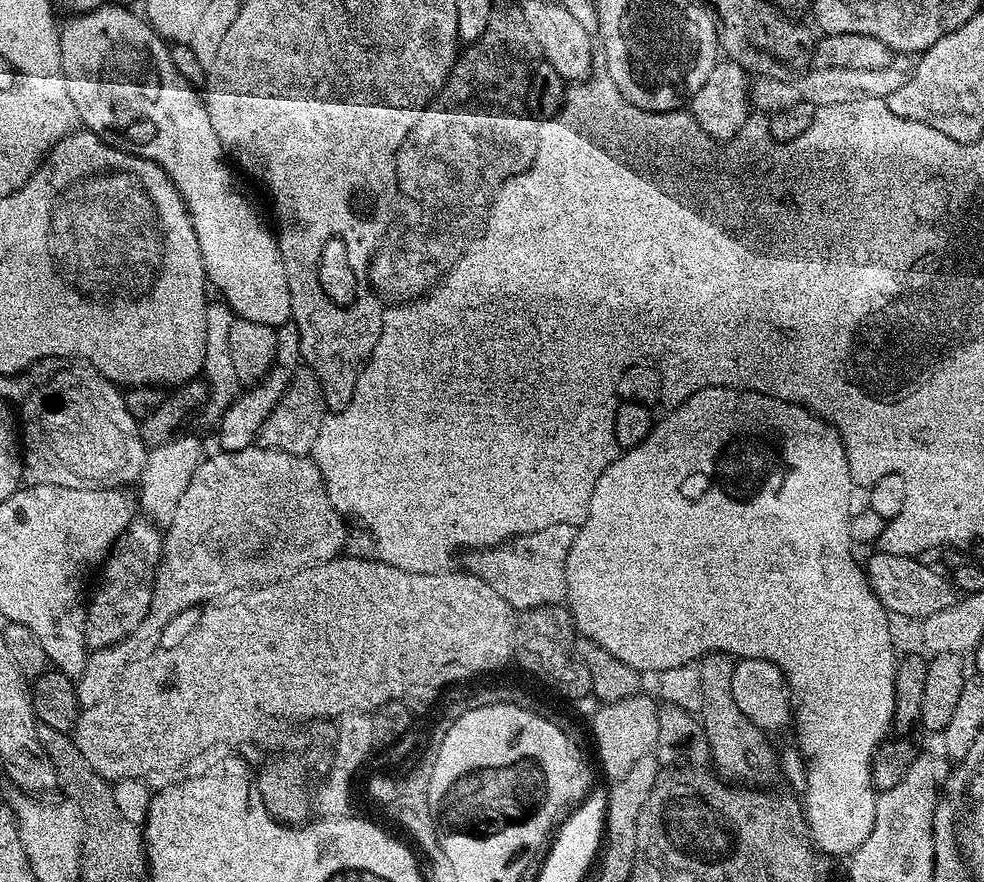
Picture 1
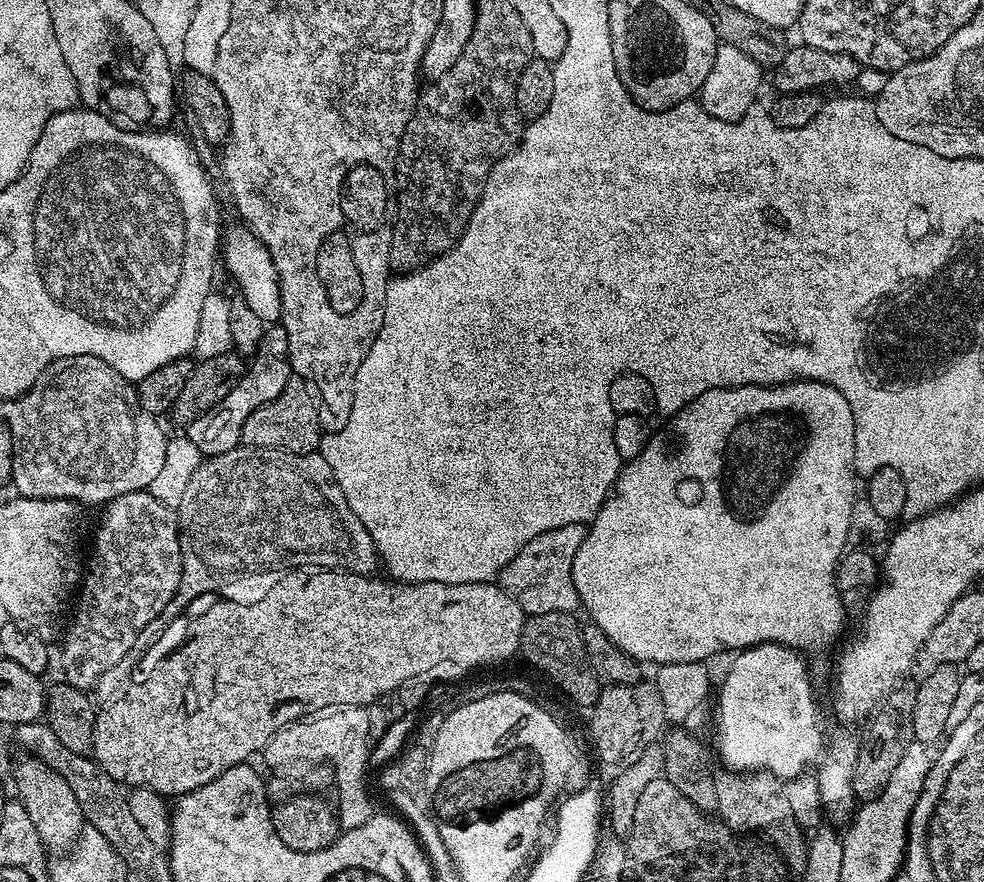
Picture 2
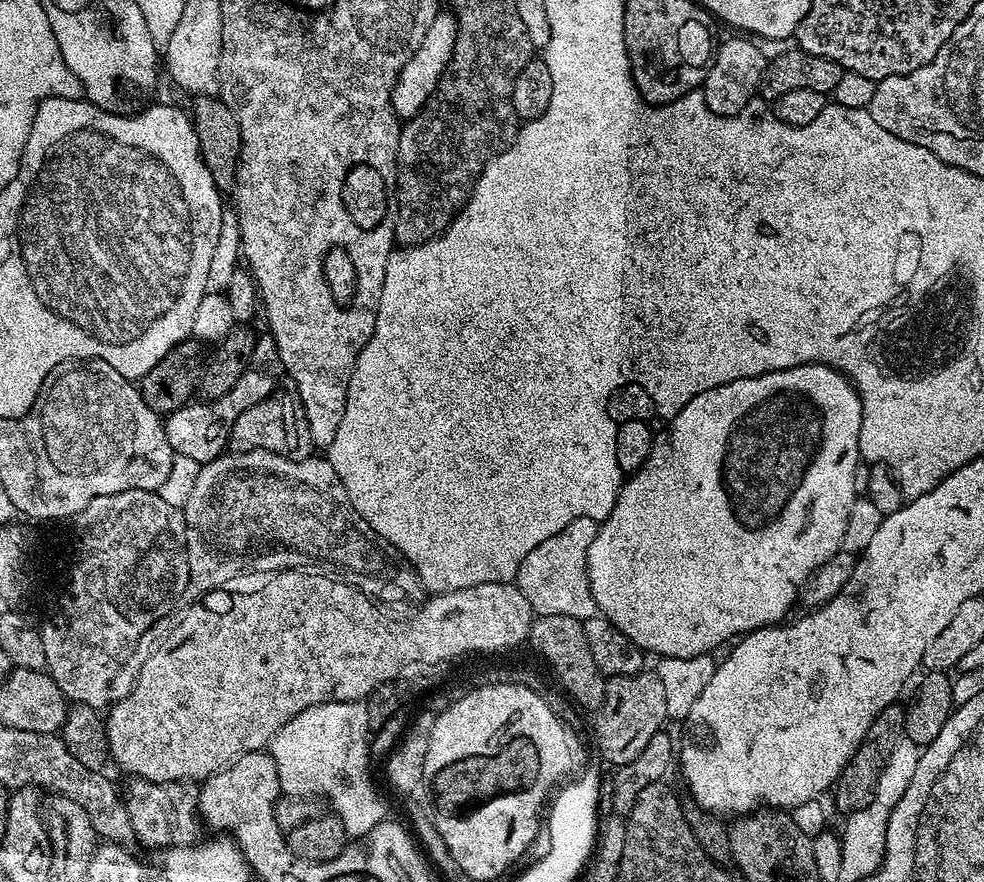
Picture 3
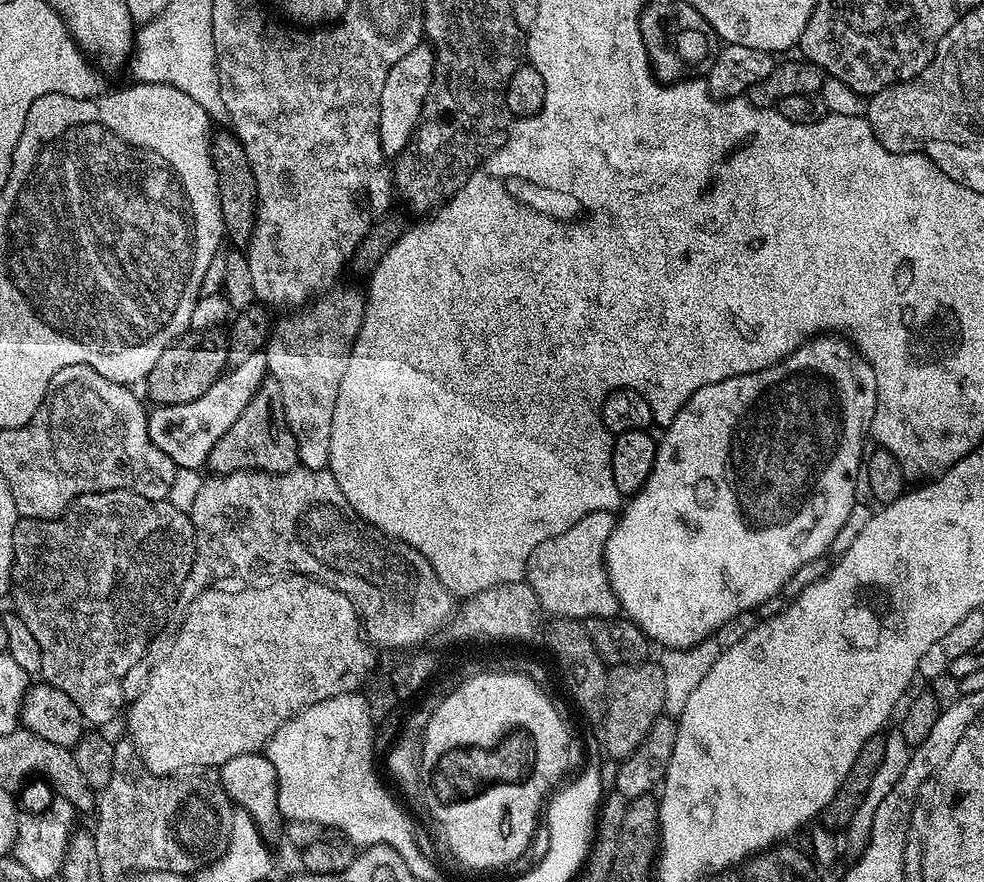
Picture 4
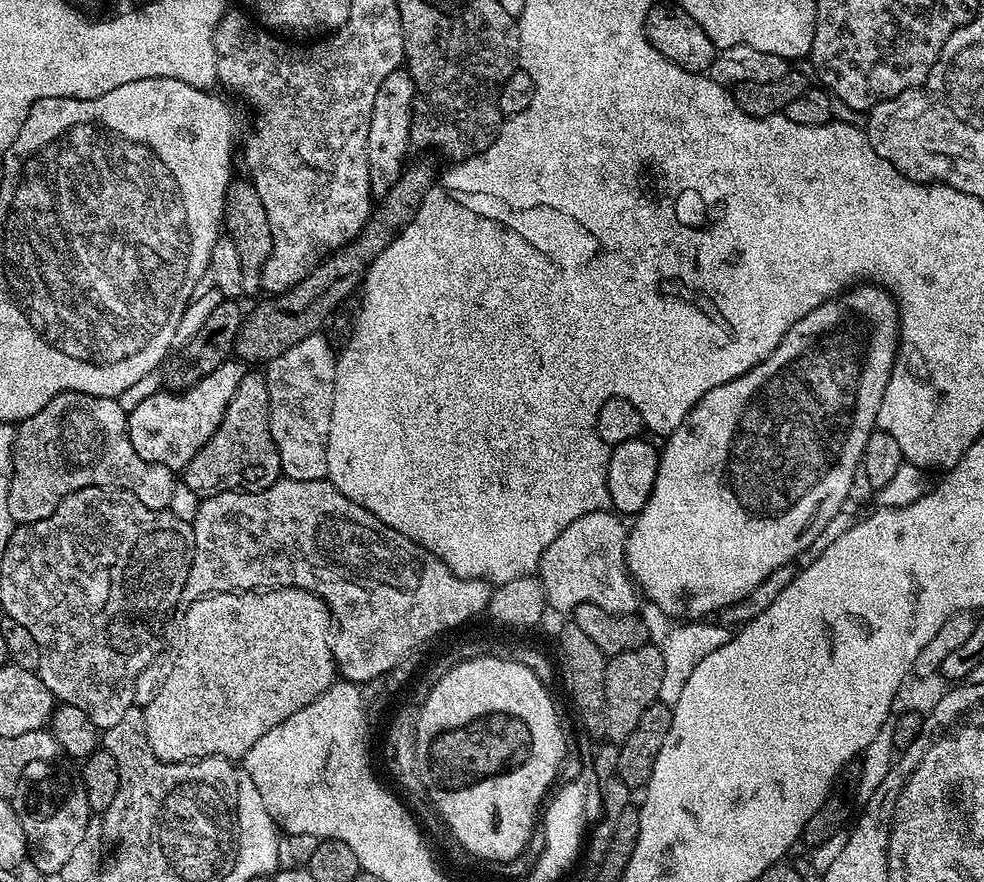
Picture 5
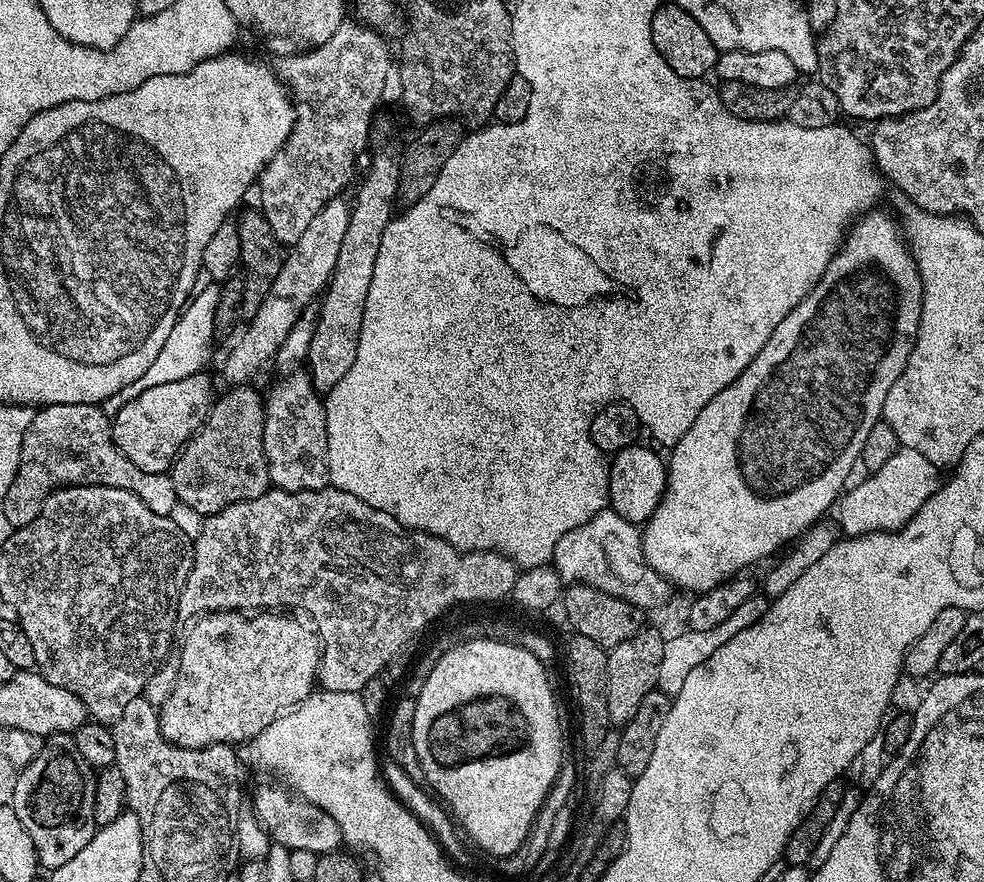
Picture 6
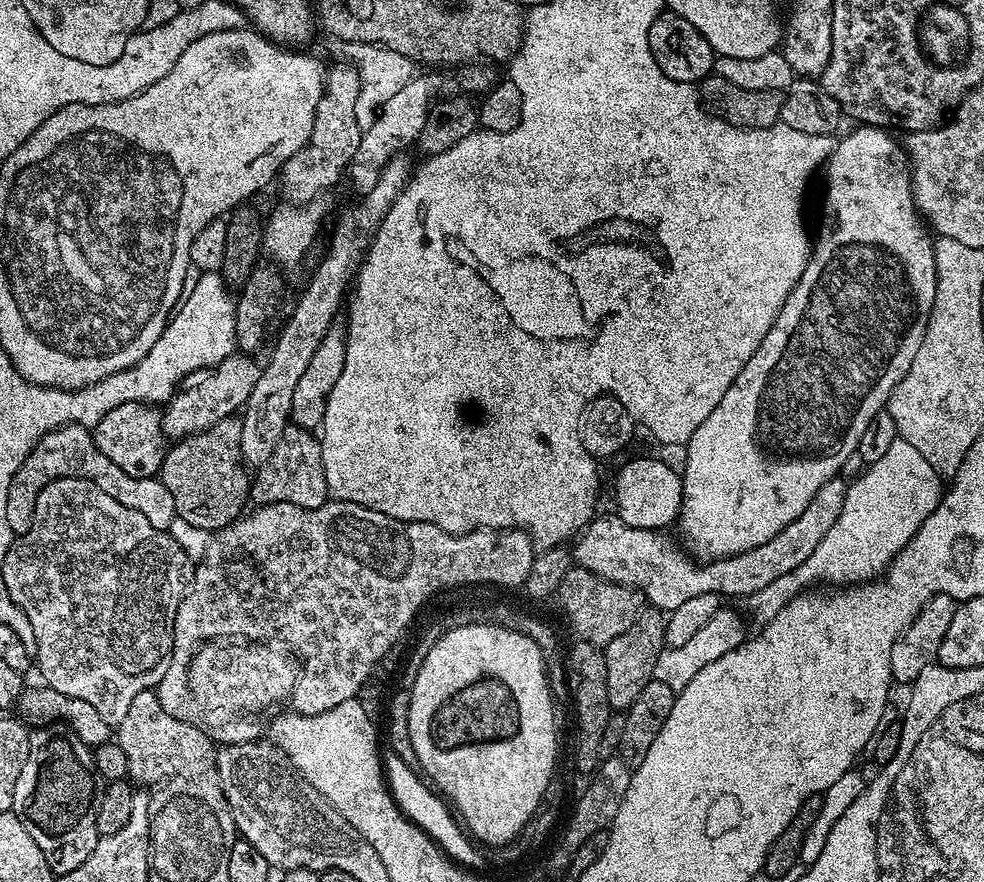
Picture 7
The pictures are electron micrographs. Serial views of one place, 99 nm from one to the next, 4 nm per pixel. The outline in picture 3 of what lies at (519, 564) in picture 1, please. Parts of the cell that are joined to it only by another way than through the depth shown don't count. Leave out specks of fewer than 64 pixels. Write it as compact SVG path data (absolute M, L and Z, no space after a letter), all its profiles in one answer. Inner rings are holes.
M577 518L566 526L566 530L558 530L554 538L538 542L538 546L522 558L514 583L526 602L530 602L536 616L562 614L583 622L597 615L596 599L588 585L588 551L596 537L597 527L597 521Z

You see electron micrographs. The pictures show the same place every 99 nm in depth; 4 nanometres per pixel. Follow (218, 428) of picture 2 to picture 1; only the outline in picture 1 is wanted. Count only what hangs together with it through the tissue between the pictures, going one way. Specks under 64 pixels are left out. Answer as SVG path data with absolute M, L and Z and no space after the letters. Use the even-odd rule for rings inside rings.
M294 323L281 324L276 328L276 360L267 376L259 384L251 385L247 390L241 391L239 396L219 417L220 424L220 445L225 452L237 452L246 450L256 444L258 430L262 430L262 422L278 406L282 394L288 388L288 384L301 367L302 357L300 354L300 335L298 326Z

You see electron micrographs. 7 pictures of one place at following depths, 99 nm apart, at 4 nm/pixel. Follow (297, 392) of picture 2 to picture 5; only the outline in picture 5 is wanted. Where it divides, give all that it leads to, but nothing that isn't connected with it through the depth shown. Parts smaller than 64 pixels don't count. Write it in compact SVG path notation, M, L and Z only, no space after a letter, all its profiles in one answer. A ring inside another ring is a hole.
M260 370L245 371L242 382L238 382L238 390L234 390L234 398L230 398L230 406L226 406L226 414L214 430L210 442L190 458L190 462L182 469L182 483L190 486L194 494L201 498L217 496L220 492L261 492L281 479L280 459L274 446L274 438L270 434L270 394L264 372Z

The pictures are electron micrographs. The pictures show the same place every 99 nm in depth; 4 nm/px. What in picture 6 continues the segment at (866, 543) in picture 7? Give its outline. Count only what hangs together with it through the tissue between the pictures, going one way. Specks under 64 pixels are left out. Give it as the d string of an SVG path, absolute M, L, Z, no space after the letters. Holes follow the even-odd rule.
M901 447L894 458L883 464L882 470L863 478L865 480L857 488L849 487L838 501L838 528L845 537L864 536L868 532L895 532L906 526L906 522L910 522L910 518L914 518L914 514L922 510L926 498L930 498L940 489L942 472L934 462L930 462L930 458L918 454L918 450Z

